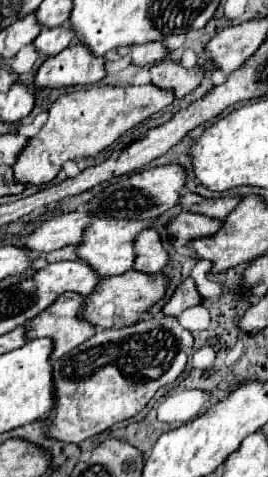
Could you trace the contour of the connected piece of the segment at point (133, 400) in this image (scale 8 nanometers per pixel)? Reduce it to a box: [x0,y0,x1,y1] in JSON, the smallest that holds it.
[49,313,193,443]

